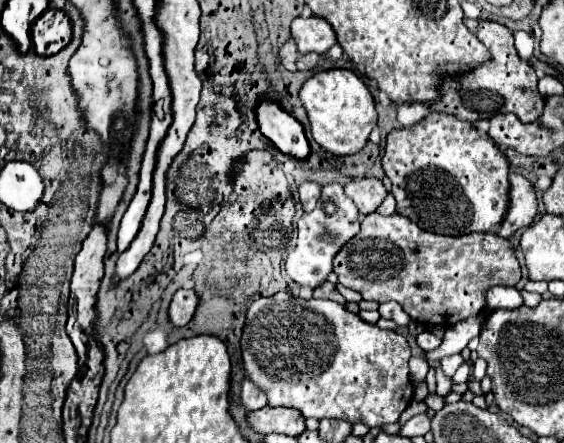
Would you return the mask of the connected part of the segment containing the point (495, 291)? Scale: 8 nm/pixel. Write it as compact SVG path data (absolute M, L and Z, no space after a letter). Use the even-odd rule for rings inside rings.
M495 285L485 293L485 303L487 309L515 309L523 303L519 291L515 287L505 287L505 285Z

